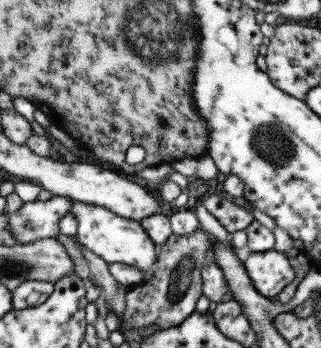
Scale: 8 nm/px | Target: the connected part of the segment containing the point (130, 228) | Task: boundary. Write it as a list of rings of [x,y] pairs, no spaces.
[[[73,200],[71,215],[77,222],[76,239],[79,244],[86,247],[91,253],[100,257],[107,263],[124,263],[141,270],[149,277],[152,265],[157,255],[157,245],[143,232],[139,222],[127,220],[103,207],[93,206]]]

